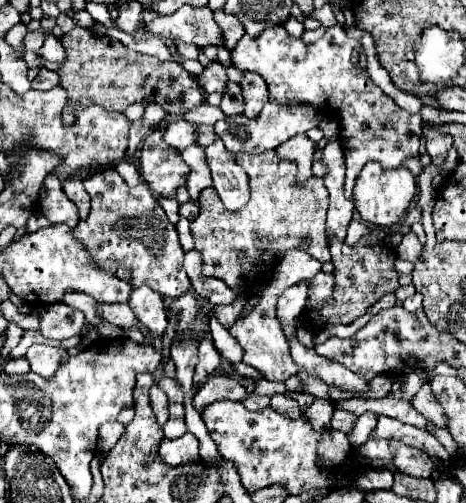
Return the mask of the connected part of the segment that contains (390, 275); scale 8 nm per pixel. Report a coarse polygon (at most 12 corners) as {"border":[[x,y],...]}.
{"border":[[328,236],[334,300],[308,306],[318,334],[352,324],[396,292],[386,244],[348,246]]}

